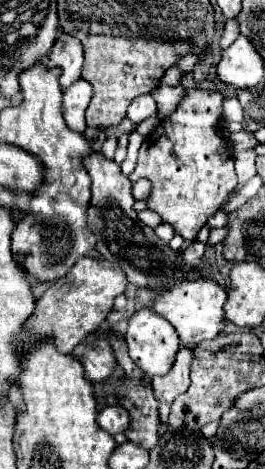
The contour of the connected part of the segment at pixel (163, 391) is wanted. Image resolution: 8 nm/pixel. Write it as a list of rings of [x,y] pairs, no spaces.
[[[181,349],[173,363],[173,369],[165,377],[153,377],[153,391],[155,399],[159,401],[159,415],[161,423],[167,423],[171,403],[177,395],[185,393],[189,387],[189,369],[193,361],[191,349]]]

